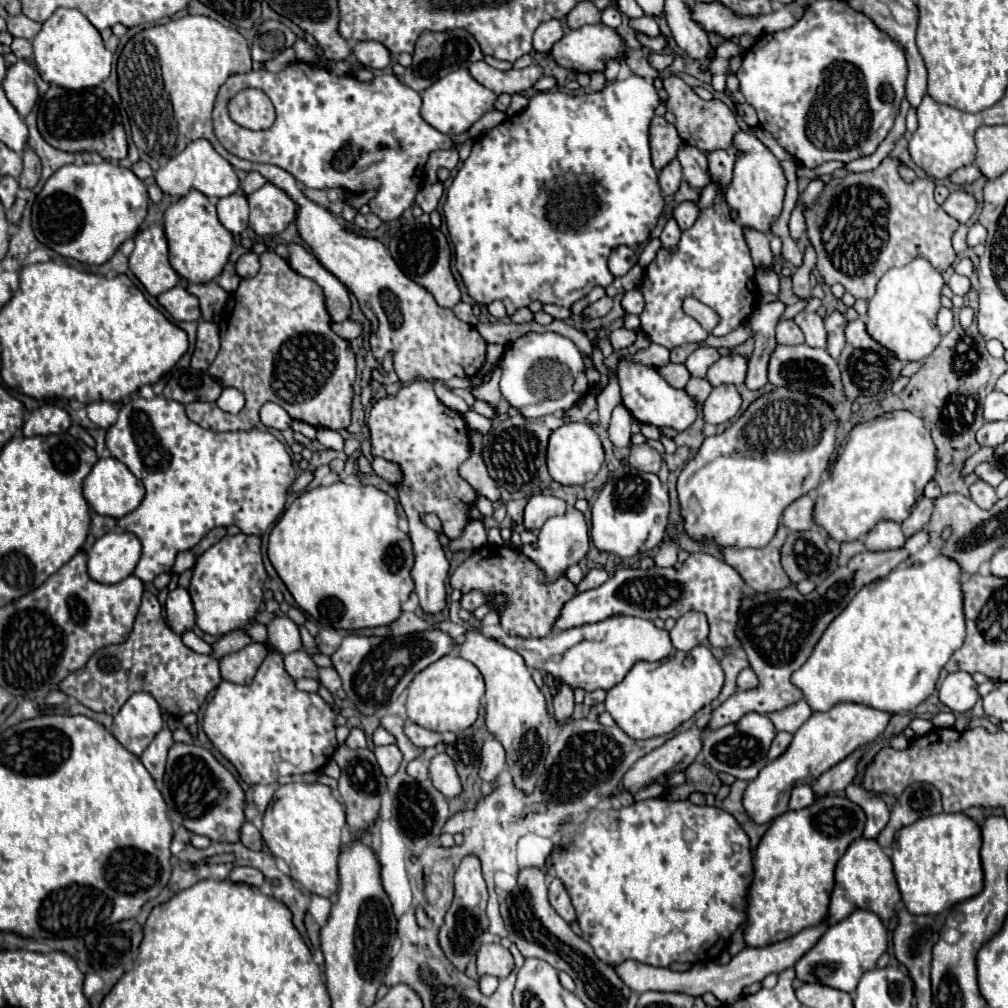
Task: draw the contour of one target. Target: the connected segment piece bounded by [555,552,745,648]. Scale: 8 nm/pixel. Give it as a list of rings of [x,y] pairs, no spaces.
[[[697,552],[691,554],[681,568],[657,568],[651,566],[647,570],[641,568],[619,568],[605,584],[601,584],[595,590],[583,592],[569,600],[559,620],[555,622],[557,630],[567,630],[591,622],[601,622],[611,616],[639,616],[647,620],[655,618],[679,618],[681,614],[689,610],[703,612],[709,620],[709,642],[713,646],[729,648],[739,646],[739,640],[735,638],[737,628],[737,614],[741,598],[745,596],[745,582],[743,578],[727,564],[723,564],[719,558]]]

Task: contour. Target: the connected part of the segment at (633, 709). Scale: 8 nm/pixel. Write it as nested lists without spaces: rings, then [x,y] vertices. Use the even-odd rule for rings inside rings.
[[[695,646],[689,652],[675,652],[657,664],[637,662],[623,682],[607,690],[605,710],[615,724],[633,740],[647,740],[673,732],[705,704],[715,700],[723,688],[723,670],[709,648]]]

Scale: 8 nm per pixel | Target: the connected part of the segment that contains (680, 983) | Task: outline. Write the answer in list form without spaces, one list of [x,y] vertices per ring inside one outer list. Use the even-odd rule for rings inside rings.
[[[823,920],[817,926],[805,928],[803,932],[783,940],[783,942],[775,942],[769,944],[765,948],[743,948],[737,956],[731,958],[729,964],[715,964],[715,962],[703,962],[703,964],[695,964],[691,970],[687,972],[673,972],[669,968],[655,968],[655,966],[647,966],[647,964],[639,964],[633,960],[623,962],[621,966],[617,966],[617,974],[621,976],[621,980],[635,992],[643,994],[647,990],[657,990],[657,992],[681,992],[681,994],[689,994],[689,996],[703,996],[705,992],[713,992],[717,996],[719,1002],[723,1004],[733,1004],[735,1000],[739,1000],[743,996],[743,988],[751,986],[755,982],[761,982],[765,976],[769,974],[779,974],[785,968],[791,968],[799,962],[799,958],[803,954],[807,954],[817,940],[825,934],[825,930],[829,928],[827,920]]]

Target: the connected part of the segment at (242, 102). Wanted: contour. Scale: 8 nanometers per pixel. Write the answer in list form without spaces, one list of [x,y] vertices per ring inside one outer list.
[[[257,88],[241,90],[229,100],[229,106],[231,106],[229,108],[231,120],[235,120],[243,128],[251,128],[251,130],[263,128],[265,130],[275,120],[275,112],[273,112],[269,98]]]

